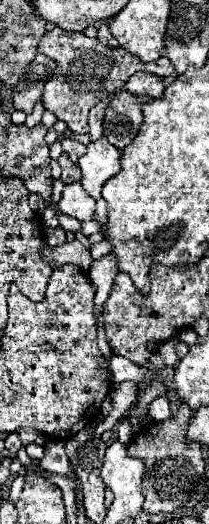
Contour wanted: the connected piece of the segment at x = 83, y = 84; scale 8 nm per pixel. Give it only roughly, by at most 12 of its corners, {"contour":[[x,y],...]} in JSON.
{"contour":[[47,31],[39,51],[57,61],[43,105],[73,133],[137,71],[171,75],[85,33]]}

